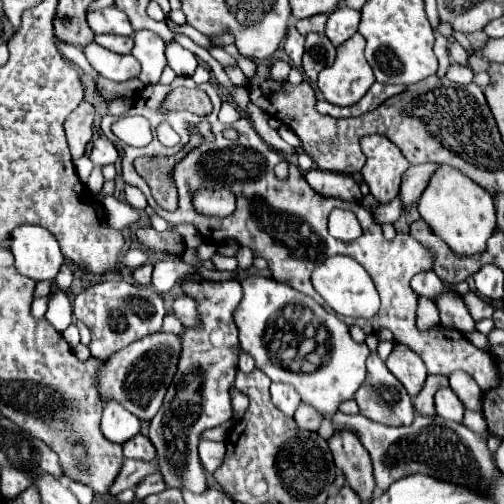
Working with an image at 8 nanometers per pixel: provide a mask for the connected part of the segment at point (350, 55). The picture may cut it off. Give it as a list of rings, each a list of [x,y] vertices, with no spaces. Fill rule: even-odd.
[[[356,32],[340,48],[336,48],[334,64],[320,72],[318,88],[330,104],[356,104],[374,84],[372,68],[364,58],[364,44],[364,38]]]

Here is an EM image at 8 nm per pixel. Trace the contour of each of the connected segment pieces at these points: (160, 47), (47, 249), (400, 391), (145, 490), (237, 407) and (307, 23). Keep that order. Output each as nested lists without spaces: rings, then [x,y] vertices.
[[[140,30],[134,32],[132,36],[134,48],[132,56],[142,64],[140,80],[144,84],[156,84],[164,66],[166,66],[166,56],[164,56],[164,40],[156,36],[150,30]]]
[[[18,226],[12,232],[10,250],[16,260],[16,270],[36,282],[52,282],[64,264],[64,254],[60,252],[56,238],[40,226]]]
[[[374,352],[368,356],[366,368],[368,368],[368,376],[364,380],[364,386],[360,386],[360,390],[356,392],[356,402],[360,406],[360,414],[364,414],[366,418],[372,418],[374,422],[384,422],[386,426],[410,426],[414,422],[416,410],[414,410],[412,398],[410,398],[408,390],[402,386],[402,382],[396,376],[392,376],[392,372],[386,368],[386,364]]]
[[[150,474],[150,478],[144,478],[138,486],[136,486],[136,498],[146,498],[150,494],[162,492],[162,488],[166,488],[166,484],[162,482],[162,474]]]
[[[236,388],[232,390],[232,408],[234,408],[234,420],[240,420],[244,416],[244,410],[248,408],[248,398],[240,394]]]
[[[318,14],[318,16],[310,16],[306,20],[298,20],[296,22],[296,30],[306,36],[308,32],[324,32],[324,24],[326,24],[328,14]]]

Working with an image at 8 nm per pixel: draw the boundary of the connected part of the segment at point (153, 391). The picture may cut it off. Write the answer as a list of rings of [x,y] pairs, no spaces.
[[[156,332],[132,342],[132,346],[112,354],[108,362],[100,368],[98,388],[102,400],[116,398],[120,404],[124,404],[124,408],[128,408],[140,420],[152,420],[164,400],[168,384],[174,378],[178,358],[180,358],[180,340],[174,334]]]

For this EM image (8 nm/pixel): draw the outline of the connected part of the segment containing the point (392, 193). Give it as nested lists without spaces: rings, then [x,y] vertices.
[[[380,134],[364,136],[360,146],[368,158],[362,168],[362,178],[368,184],[370,194],[380,204],[392,202],[398,196],[400,178],[408,170],[410,162],[402,156],[396,144]]]

